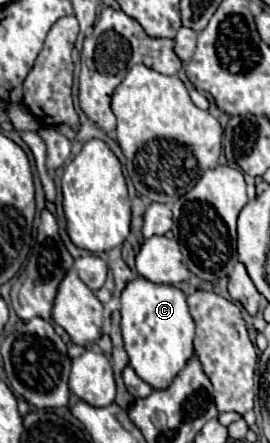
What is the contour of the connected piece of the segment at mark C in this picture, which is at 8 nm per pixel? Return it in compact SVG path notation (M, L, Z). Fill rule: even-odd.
M138 277L126 285L120 301L122 337L124 349L130 357L130 367L152 389L168 389L194 355L194 321L184 293L172 285L156 285L144 277Z

